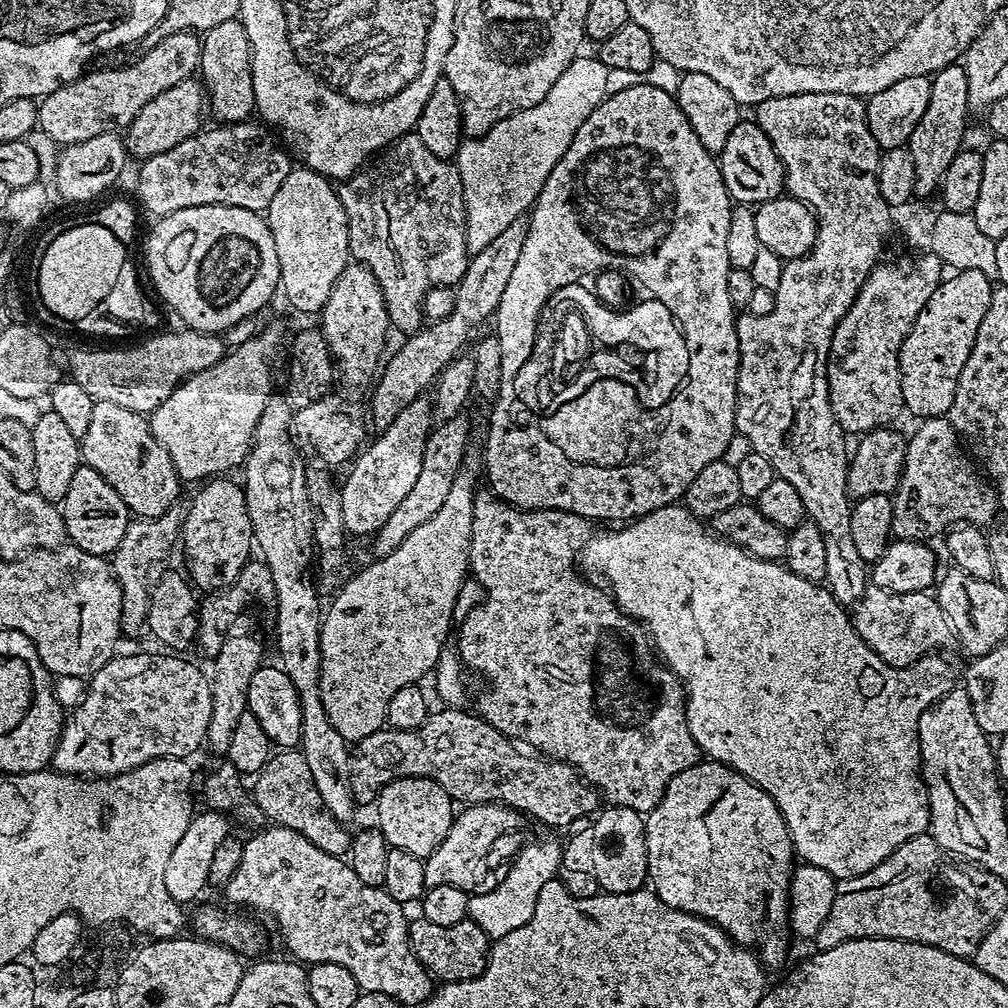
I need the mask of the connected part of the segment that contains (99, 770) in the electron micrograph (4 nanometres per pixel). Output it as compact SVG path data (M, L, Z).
M140 652L137 656L113 655L96 672L92 673L87 681L88 693L80 700L80 708L71 709L70 715L64 721L64 729L60 735L58 746L52 755L51 767L57 772L65 772L68 776L83 776L85 778L103 778L105 776L117 776L123 772L134 770L142 766L148 760L157 760L163 756L175 756L177 758L191 757L191 752L196 752L207 741L208 727L210 726L210 706L212 705L212 681L196 664L183 660L180 654L164 654L168 656L151 656L148 652Z

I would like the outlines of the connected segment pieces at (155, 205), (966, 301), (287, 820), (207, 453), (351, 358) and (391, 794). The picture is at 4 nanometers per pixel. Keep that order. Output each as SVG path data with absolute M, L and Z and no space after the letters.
M241 122L238 124L229 124L227 126L216 126L220 128L212 128L201 131L199 134L186 138L186 142L178 142L178 146L174 146L170 150L166 150L162 154L154 154L150 159L143 161L139 166L140 177L136 180L136 192L140 195L140 200L144 203L144 208L148 212L153 212L153 217L159 218L169 216L174 210L186 210L190 206L210 206L211 204L221 204L222 206L238 206L245 208L251 212L263 213L270 206L270 198L274 198L274 194L278 194L278 186L282 186L282 182L286 182L286 174L290 174L294 167L294 160L286 151L285 145L263 123Z
M982 270L957 271L950 276L941 279L934 294L930 294L930 302L922 306L922 314L918 314L910 334L906 334L902 342L902 398L905 409L917 418L947 417L962 366L966 366L966 358L970 358L978 326L982 326L982 318L986 318L986 310L990 310L993 277L982 274Z
M299 750L277 751L268 757L263 770L255 773L254 780L256 780L256 785L251 785L250 795L262 810L265 821L282 828L289 828L306 838L310 838L310 842L314 842L314 846L318 846L318 850L322 850L326 854L341 858L347 857L348 847L352 844L353 833L347 832L344 829L347 827L341 821L334 819L330 810L326 810L326 806L322 802L322 794L318 794L318 786L314 786L314 774L310 774L310 766L306 766L306 758L303 752Z
M264 332L253 340L244 340L236 349L229 351L210 370L202 370L198 374L189 376L148 416L148 425L162 442L166 454L174 462L174 470L180 475L181 481L196 480L204 482L209 478L228 474L231 468L239 469L248 459L248 449L252 446L252 435L258 426L258 418L266 408L266 402L274 395L272 389L272 351L280 336L276 332Z
M349 262L344 267L338 282L334 282L334 290L330 290L330 298L326 298L320 309L318 319L318 326L332 351L335 367L344 371L345 382L364 384L368 379L371 381L381 367L385 355L384 339L390 333L390 325L378 278L374 278L366 265Z
M413 776L386 785L374 801L375 808L380 819L378 827L388 847L406 850L406 854L421 858L430 855L438 842L446 838L446 830L450 830L454 815L454 802L438 782Z

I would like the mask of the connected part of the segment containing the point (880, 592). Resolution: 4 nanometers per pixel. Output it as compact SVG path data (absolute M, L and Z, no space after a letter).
M869 586L858 603L851 605L850 615L862 642L866 642L882 662L895 668L905 668L918 658L943 649L943 644L954 636L946 614L942 614L942 606L938 606L931 591L902 594Z

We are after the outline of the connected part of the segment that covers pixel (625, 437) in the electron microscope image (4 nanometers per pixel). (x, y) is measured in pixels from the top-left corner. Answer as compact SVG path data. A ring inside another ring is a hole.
M632 84L629 88L620 88L604 97L604 101L594 109L578 126L566 154L558 158L554 170L544 183L544 189L530 209L526 243L522 246L518 263L510 274L506 291L502 293L502 302L498 302L494 317L494 334L498 338L502 358L518 358L518 336L530 336L530 348L534 345L532 328L536 328L536 312L546 312L548 300L555 297L558 289L583 281L600 270L604 278L611 278L614 274L621 274L627 286L650 286L656 294L656 300L673 314L680 329L676 331L682 338L622 338L612 336L614 328L604 328L604 382L618 382L632 390L634 400L604 400L604 472L580 472L580 468L572 468L572 461L558 450L551 450L552 444L541 436L532 432L532 440L528 436L508 436L508 440L491 440L487 435L483 437L482 472L488 475L487 487L493 495L499 496L508 504L516 508L530 510L566 510L570 514L578 514L589 522L596 520L620 520L616 522L631 522L641 516L650 514L667 504L677 503L683 497L684 491L698 478L699 472L710 462L724 459L726 446L730 446L730 438L737 435L736 430L736 383L738 382L738 334L736 333L737 313L730 302L730 294L726 291L729 263L726 258L726 234L730 230L730 214L734 207L732 195L726 190L726 182L722 182L722 174L717 157L698 142L698 134L694 134L694 126L682 114L675 95L656 84Z

